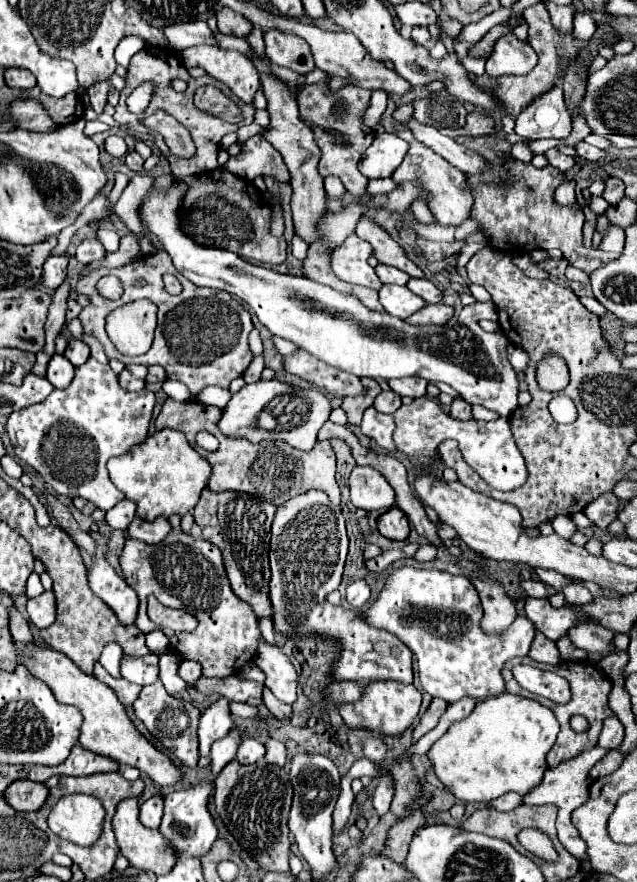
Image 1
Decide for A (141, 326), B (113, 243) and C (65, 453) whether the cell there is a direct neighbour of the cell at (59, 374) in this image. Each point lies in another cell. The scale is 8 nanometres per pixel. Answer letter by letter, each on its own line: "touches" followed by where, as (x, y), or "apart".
A: apart
B: apart
C: touches (70, 382)

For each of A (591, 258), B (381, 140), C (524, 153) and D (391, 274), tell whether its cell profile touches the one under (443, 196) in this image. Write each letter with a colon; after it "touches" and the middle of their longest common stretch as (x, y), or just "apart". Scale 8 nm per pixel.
A: touches (473, 202)
B: touches (406, 152)
C: apart
D: apart

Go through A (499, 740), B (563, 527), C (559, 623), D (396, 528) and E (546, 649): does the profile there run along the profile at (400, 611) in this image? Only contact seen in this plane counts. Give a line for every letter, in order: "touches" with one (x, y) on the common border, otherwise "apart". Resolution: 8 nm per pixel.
A: touches (491, 696)
B: apart
C: touches (531, 621)
D: apart
E: touches (531, 642)

